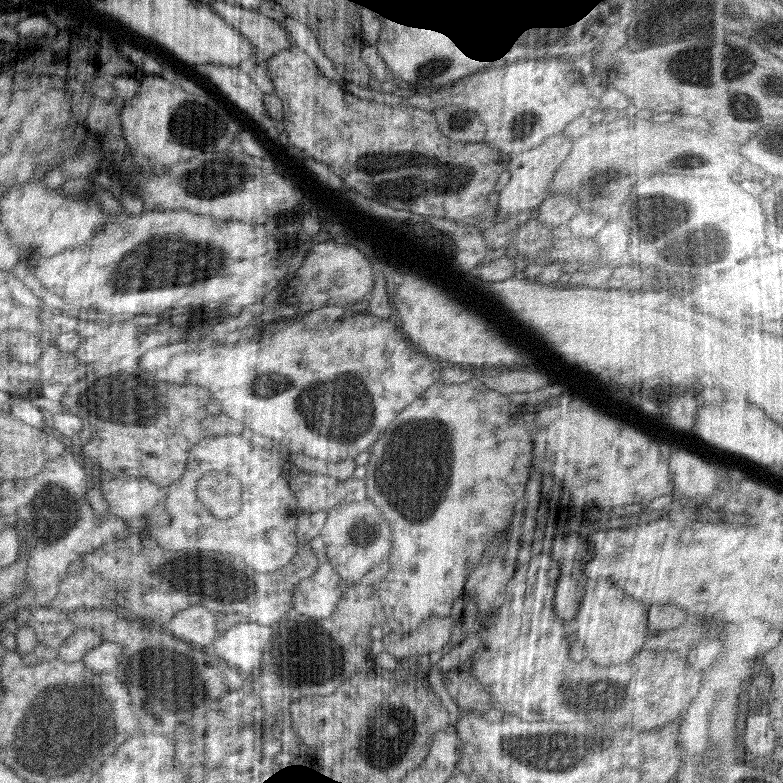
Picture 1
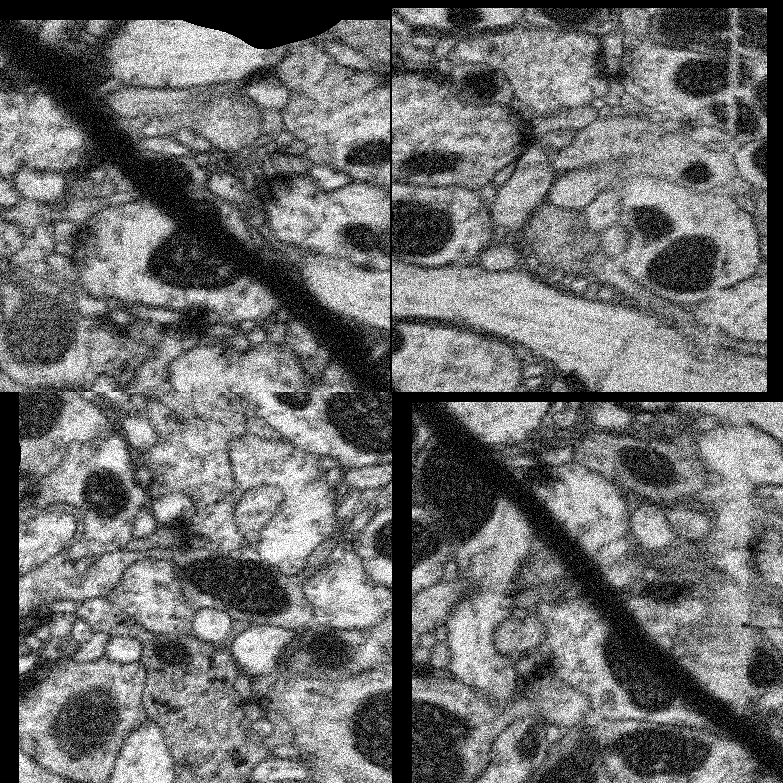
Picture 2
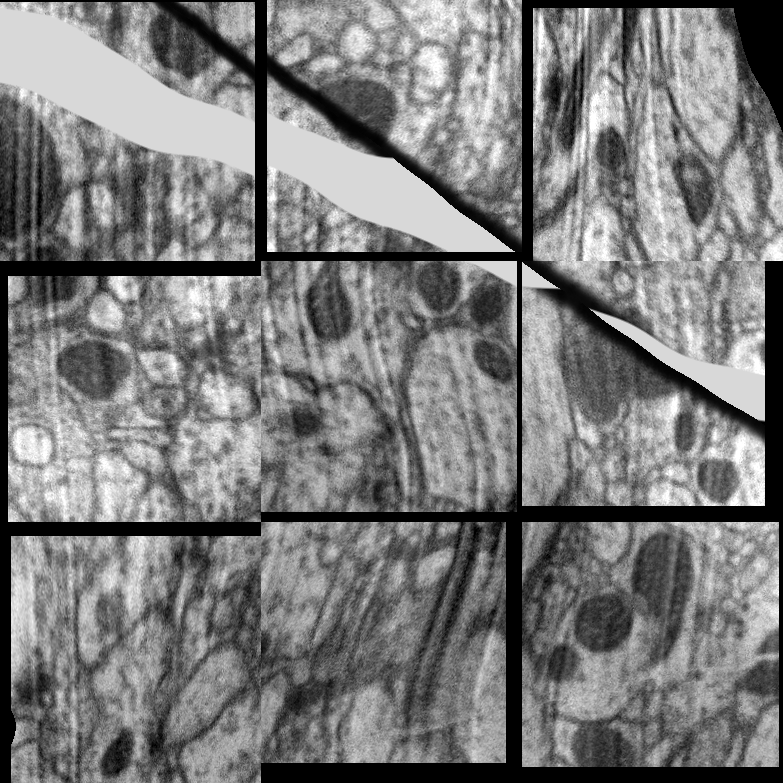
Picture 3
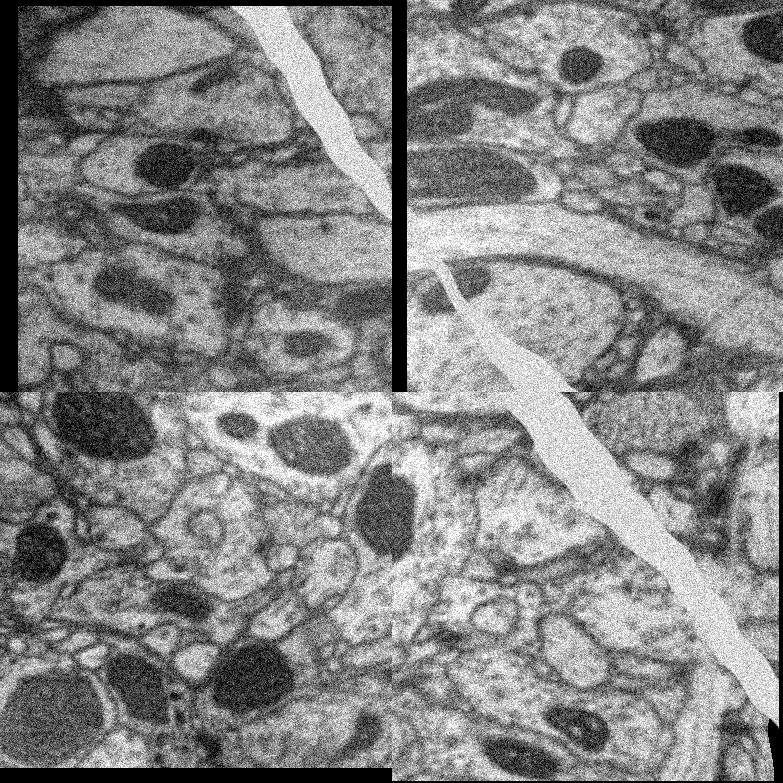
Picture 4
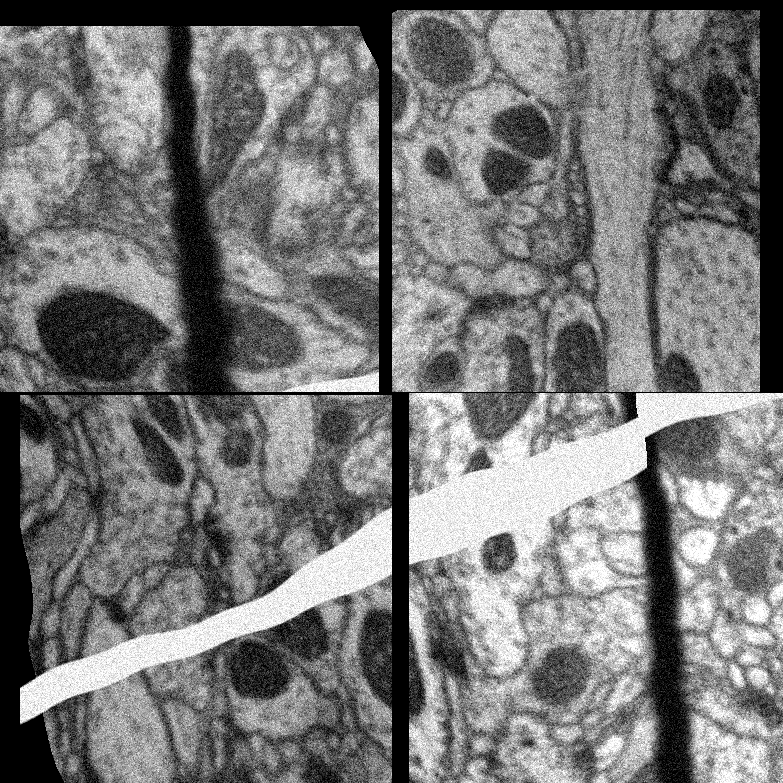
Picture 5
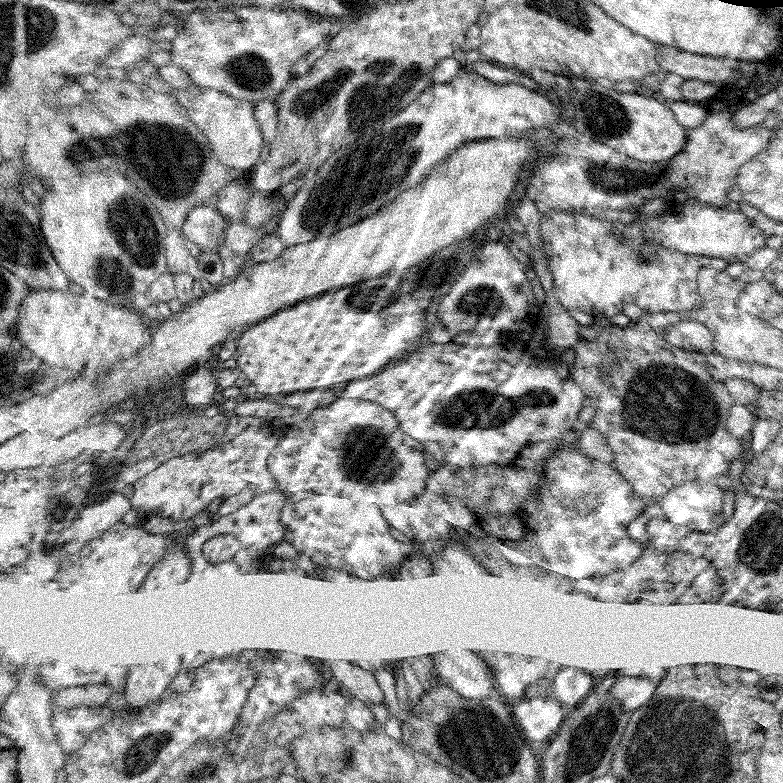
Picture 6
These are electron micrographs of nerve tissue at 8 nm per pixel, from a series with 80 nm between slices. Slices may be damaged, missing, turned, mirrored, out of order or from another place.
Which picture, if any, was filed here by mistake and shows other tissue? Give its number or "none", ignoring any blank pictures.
none

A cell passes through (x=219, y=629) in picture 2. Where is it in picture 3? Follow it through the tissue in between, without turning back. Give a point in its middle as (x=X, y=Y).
(x=126, y=284)

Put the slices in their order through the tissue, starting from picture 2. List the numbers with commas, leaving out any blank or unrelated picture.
2, 5, 1, 4, 6, 3

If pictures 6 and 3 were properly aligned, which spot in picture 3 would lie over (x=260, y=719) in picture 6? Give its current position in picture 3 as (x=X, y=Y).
(x=117, y=593)

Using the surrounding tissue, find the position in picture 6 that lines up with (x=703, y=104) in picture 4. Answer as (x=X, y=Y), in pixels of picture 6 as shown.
(x=122, y=103)

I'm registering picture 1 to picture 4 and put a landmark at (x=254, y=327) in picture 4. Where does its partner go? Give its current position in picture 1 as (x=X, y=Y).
(x=300, y=267)

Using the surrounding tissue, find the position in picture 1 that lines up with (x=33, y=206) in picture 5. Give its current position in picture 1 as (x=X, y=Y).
(x=570, y=439)

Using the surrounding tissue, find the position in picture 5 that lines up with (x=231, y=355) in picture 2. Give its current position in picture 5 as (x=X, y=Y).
(x=462, y=612)

